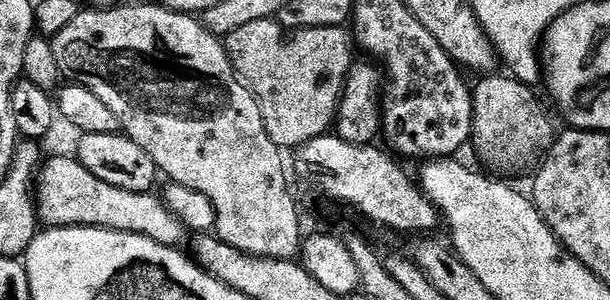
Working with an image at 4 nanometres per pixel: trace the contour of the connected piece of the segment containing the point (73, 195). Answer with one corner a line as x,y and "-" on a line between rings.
69,156
46,159
35,181
37,219
45,228
110,228
116,232
146,236
170,246
180,245
180,240
187,236
186,227
160,195
107,186
107,182
99,182
99,178
95,178
80,160

